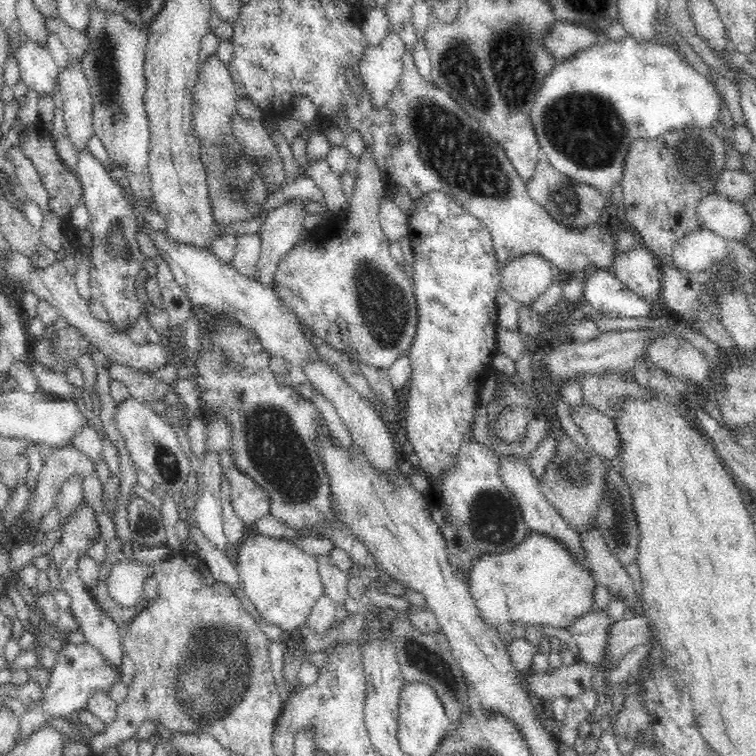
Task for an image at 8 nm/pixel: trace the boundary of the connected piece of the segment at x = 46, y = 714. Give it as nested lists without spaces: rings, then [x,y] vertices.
[[[66,642],[63,644],[61,651],[58,652],[58,658],[51,669],[46,685],[42,687],[42,692],[38,694],[38,700],[32,701],[24,714],[19,717],[18,739],[9,752],[14,752],[14,748],[18,744],[28,744],[30,737],[41,726],[52,724],[54,719],[68,720],[72,712],[86,708],[88,696],[92,692],[96,692],[96,690],[109,692],[113,684],[117,682],[119,682],[118,671],[104,662],[102,653],[98,652],[91,644]]]

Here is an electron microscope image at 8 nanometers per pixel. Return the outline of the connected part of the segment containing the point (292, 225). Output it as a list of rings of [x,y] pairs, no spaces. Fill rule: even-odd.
[[[290,201],[263,217],[262,226],[256,232],[260,238],[260,256],[256,264],[258,273],[251,278],[253,282],[266,288],[274,287],[278,265],[286,253],[300,242],[301,232],[308,219],[304,209]]]

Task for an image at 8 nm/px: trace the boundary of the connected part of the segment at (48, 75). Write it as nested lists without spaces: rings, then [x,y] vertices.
[[[23,32],[12,38],[9,56],[14,56],[21,71],[21,80],[38,94],[54,95],[61,70],[47,47],[30,40]]]

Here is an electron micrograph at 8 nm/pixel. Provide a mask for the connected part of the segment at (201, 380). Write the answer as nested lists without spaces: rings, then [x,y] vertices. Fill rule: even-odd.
[[[245,327],[218,330],[204,338],[204,346],[196,361],[195,376],[191,381],[199,391],[202,409],[218,415],[218,422],[226,417],[231,426],[231,450],[236,466],[249,474],[271,495],[270,515],[283,520],[292,528],[306,528],[312,524],[326,524],[335,518],[330,508],[330,483],[315,450],[314,432],[324,424],[322,414],[308,399],[300,397],[291,385],[280,385],[270,371],[268,352],[259,340],[253,340]]]

